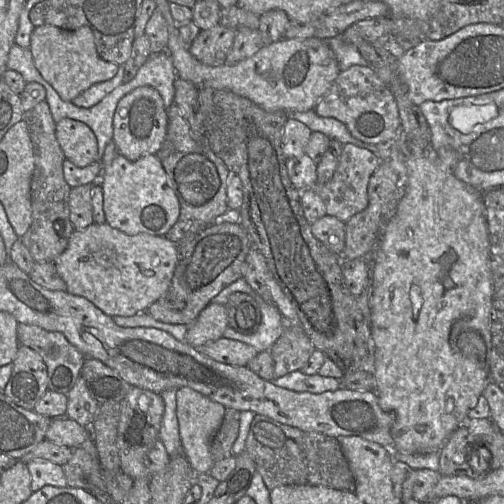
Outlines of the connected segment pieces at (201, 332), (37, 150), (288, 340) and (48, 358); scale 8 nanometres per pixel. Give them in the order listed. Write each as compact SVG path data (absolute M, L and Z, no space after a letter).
M211 302L188 327L186 342L193 347L199 347L223 337L228 327L228 316L225 305Z
M46 100L24 112L35 155L35 169L31 181L32 223L20 239L35 262L53 262L67 248L75 228L70 219L69 195L71 187L64 178L64 153L57 140L56 122Z
M287 326L269 352L274 360L274 377L300 371L316 350L301 326Z
M19 323L20 345L36 351L47 367L48 390L68 395L81 376L85 356L57 331Z

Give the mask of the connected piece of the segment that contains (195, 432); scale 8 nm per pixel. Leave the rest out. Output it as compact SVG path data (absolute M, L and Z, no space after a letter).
M181 387L176 390L177 419L183 446L183 453L196 474L209 473L214 460L211 456L211 443L214 435L221 426L226 408L203 394L189 388Z

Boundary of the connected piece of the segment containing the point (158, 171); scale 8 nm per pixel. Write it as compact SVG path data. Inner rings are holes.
M121 154L106 166L96 184L103 189L106 223L125 234L146 233L166 236L180 214L178 198L169 185L167 174L155 154L130 161Z

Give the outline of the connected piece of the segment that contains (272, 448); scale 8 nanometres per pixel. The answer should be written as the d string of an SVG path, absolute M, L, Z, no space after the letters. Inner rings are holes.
M256 414L250 425L245 451L253 459L256 470L269 490L284 485L310 485L355 493L355 479L335 437L303 431L268 416Z

